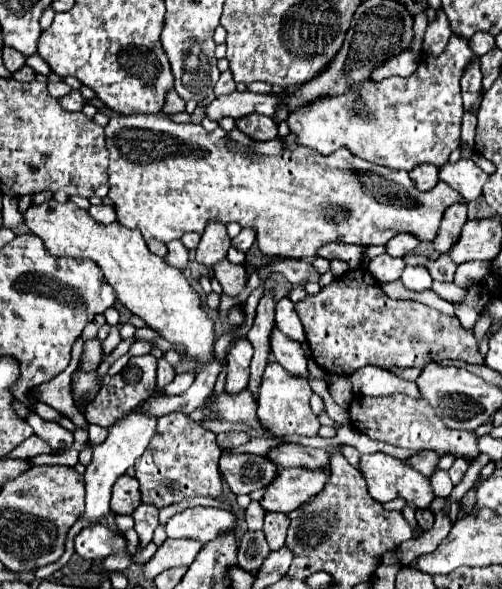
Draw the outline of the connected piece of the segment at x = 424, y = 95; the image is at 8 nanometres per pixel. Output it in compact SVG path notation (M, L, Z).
M453 35L441 55L421 59L415 75L367 81L349 87L339 97L321 97L291 113L287 121L289 129L301 145L323 155L347 147L357 157L389 169L413 171L413 167L423 163L441 167L447 163L451 151L461 145L463 103L459 79L471 57L473 51L467 39Z

